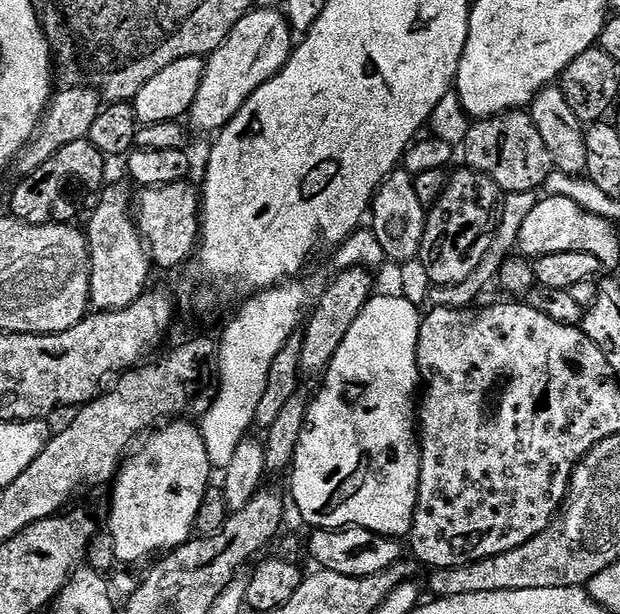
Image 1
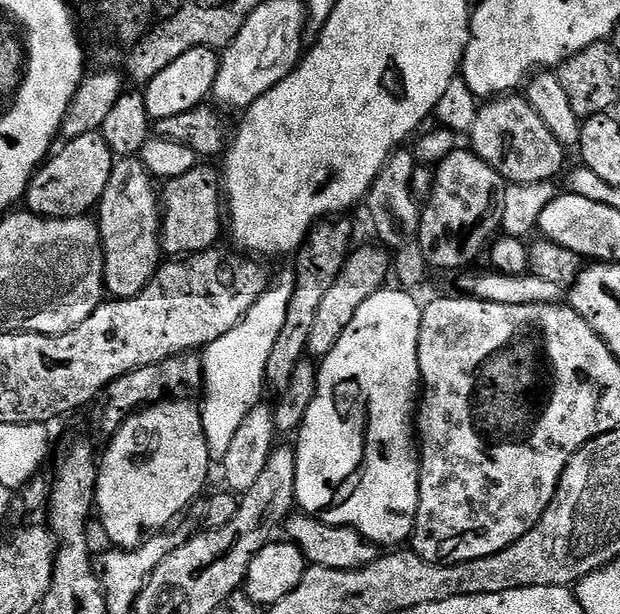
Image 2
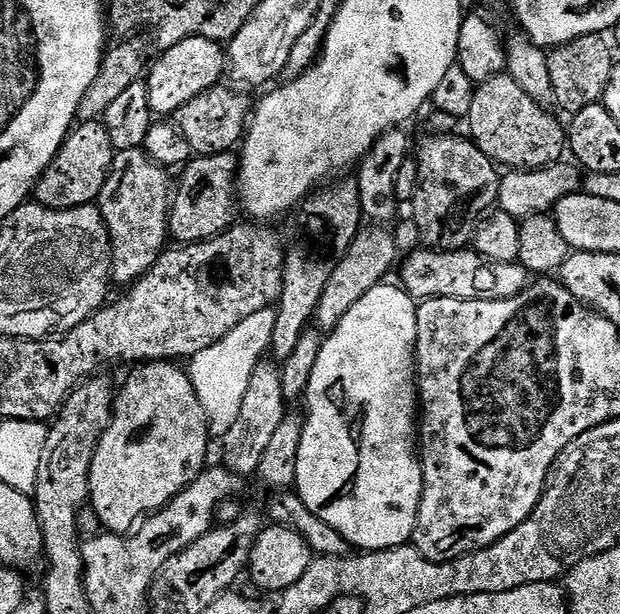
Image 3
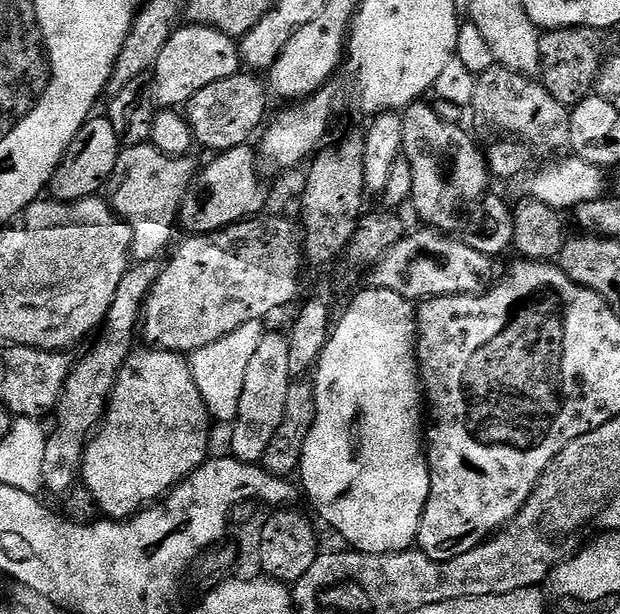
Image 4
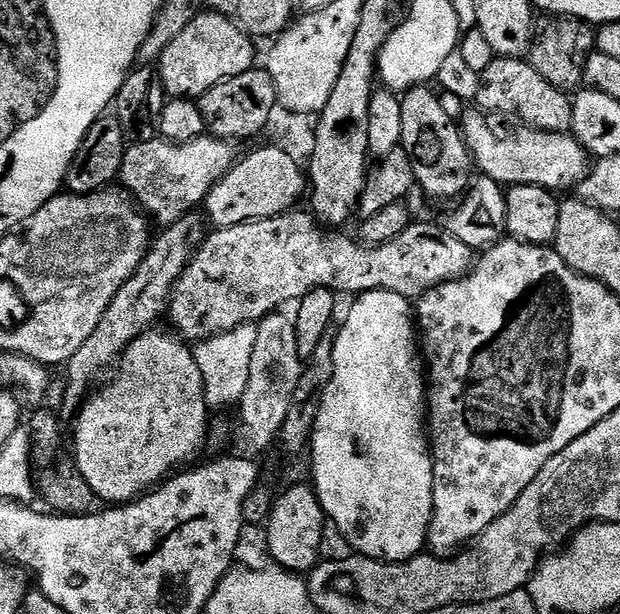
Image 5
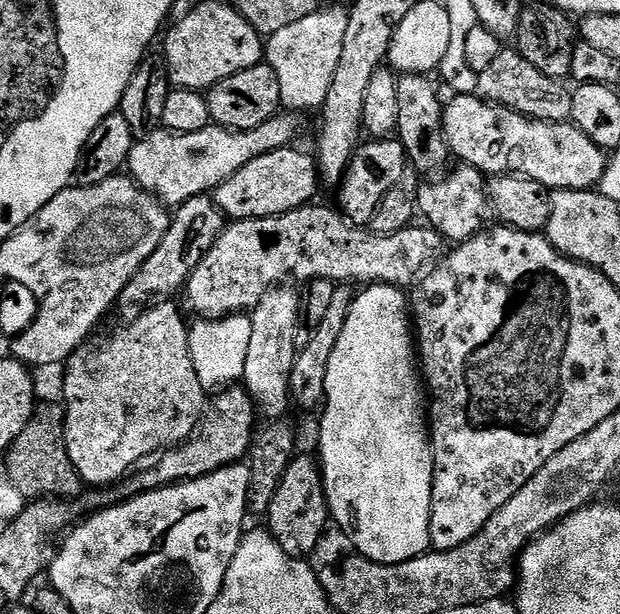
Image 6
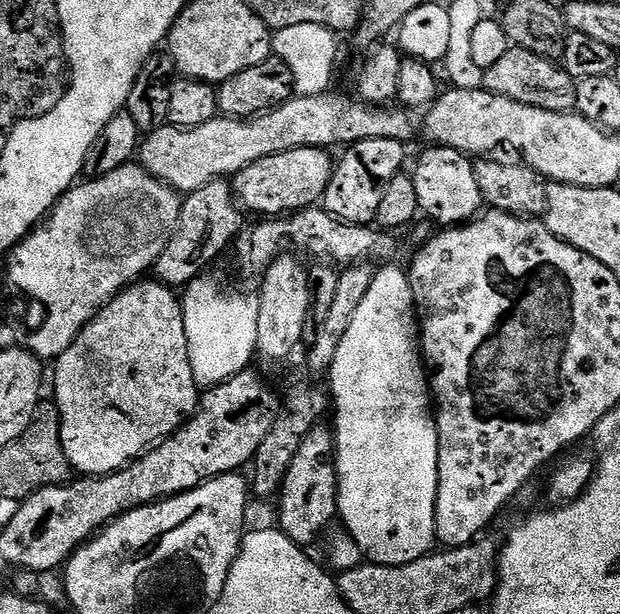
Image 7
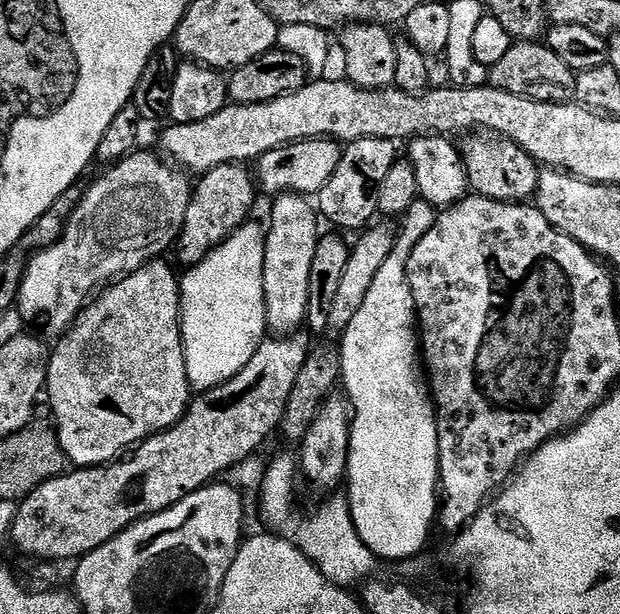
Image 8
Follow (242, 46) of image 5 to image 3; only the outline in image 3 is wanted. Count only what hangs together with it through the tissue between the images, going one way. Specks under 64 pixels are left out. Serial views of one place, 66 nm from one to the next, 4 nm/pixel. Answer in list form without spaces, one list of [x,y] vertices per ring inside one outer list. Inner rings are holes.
[[[201,36],[186,38],[182,42],[178,42],[178,46],[165,49],[159,55],[160,57],[157,60],[155,57],[154,63],[147,73],[146,83],[150,90],[150,106],[152,107],[152,111],[160,118],[171,117],[182,106],[186,106],[186,102],[190,102],[190,98],[198,98],[198,94],[217,87],[223,81],[220,79],[223,78],[224,72],[226,76],[226,48],[218,40],[202,38]]]

